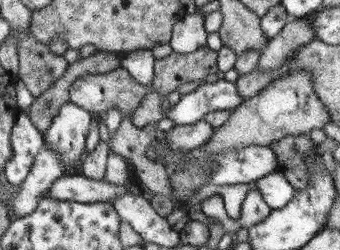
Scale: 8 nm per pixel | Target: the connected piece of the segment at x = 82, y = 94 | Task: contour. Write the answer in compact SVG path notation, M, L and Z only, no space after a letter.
M206 44L200 46L198 50L190 52L190 54L178 54L178 52L172 52L168 54L166 58L162 60L156 60L154 62L154 78L150 84L138 84L126 68L116 68L114 72L108 72L108 74L98 74L98 76L82 76L78 80L74 80L72 88L70 88L70 104L76 104L80 108L84 108L86 112L90 114L96 114L100 118L106 116L106 112L110 110L116 110L122 118L132 118L132 114L136 112L136 108L146 100L148 94L158 94L160 100L162 100L162 106L166 104L166 96L170 92L174 92L180 84L184 82L194 82L194 80L200 80L200 82L208 82L208 80L214 80L218 72L218 52L214 52L214 48L208 48Z

